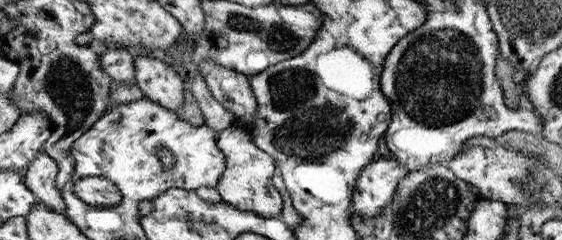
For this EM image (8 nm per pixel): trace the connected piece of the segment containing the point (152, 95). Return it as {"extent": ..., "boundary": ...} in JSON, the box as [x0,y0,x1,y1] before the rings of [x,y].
{"extent":[135,53,185,112],"boundary":[[[135,53],[135,77],[138,88],[147,100],[170,112],[180,112],[185,105],[182,78],[172,66],[160,62],[150,53]]]}

